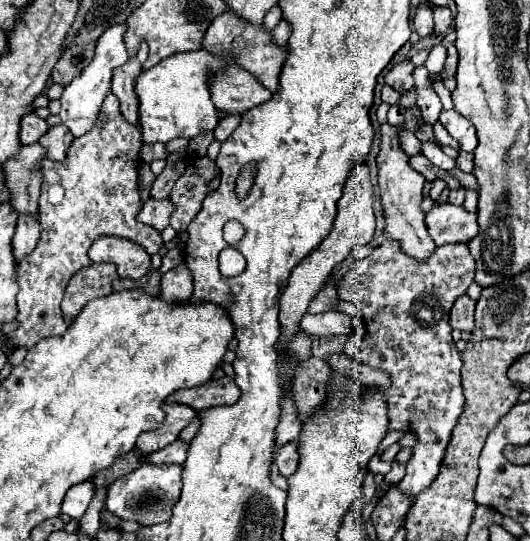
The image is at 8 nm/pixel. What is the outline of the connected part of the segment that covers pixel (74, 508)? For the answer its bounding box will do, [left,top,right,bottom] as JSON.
[62,481,96,519]

